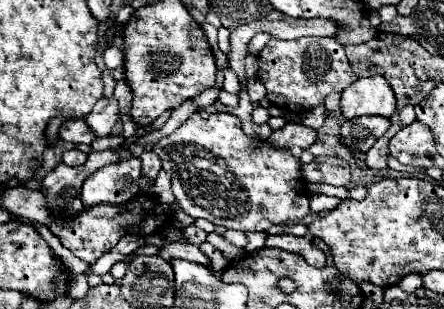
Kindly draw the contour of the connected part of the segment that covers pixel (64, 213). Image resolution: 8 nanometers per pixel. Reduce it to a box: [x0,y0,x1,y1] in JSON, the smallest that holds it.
[40,149,120,219]

